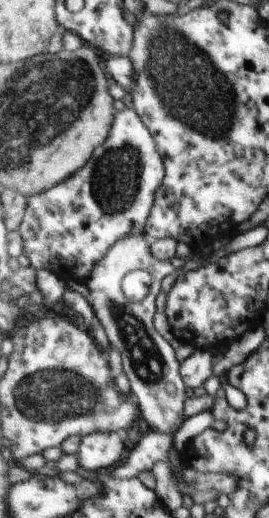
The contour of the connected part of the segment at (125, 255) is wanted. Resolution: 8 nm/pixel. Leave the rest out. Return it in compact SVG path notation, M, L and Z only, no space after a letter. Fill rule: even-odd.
M146 231L143 234L133 234L125 236L117 241L112 248L109 248L107 255L97 262L89 274L89 279L84 283L89 291L91 303L96 313L96 318L102 327L105 329L110 346L120 353L122 358L123 371L130 382L131 392L137 398L137 405L142 417L147 422L147 428L150 431L169 434L175 431L177 427L183 425L183 405L185 405L185 382L180 372L180 361L176 356L176 349L170 344L156 328L156 313L157 313L157 298L161 293L161 283L167 275L179 271L179 265L170 260L160 260L152 252L152 240L147 235ZM143 270L148 271L153 276L153 287L151 293L141 299L141 301L131 301L125 293L123 293L123 285L121 282L127 273L131 271Z

